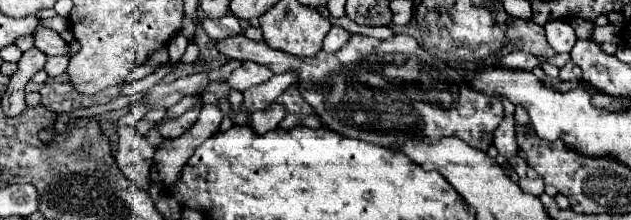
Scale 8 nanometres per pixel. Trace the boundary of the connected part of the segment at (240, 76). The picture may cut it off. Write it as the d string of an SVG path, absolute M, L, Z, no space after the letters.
M243 61L243 65L231 73L227 83L229 83L231 89L245 91L251 85L257 85L257 83L271 79L271 75L273 75L273 71L269 67L253 63L253 61Z

